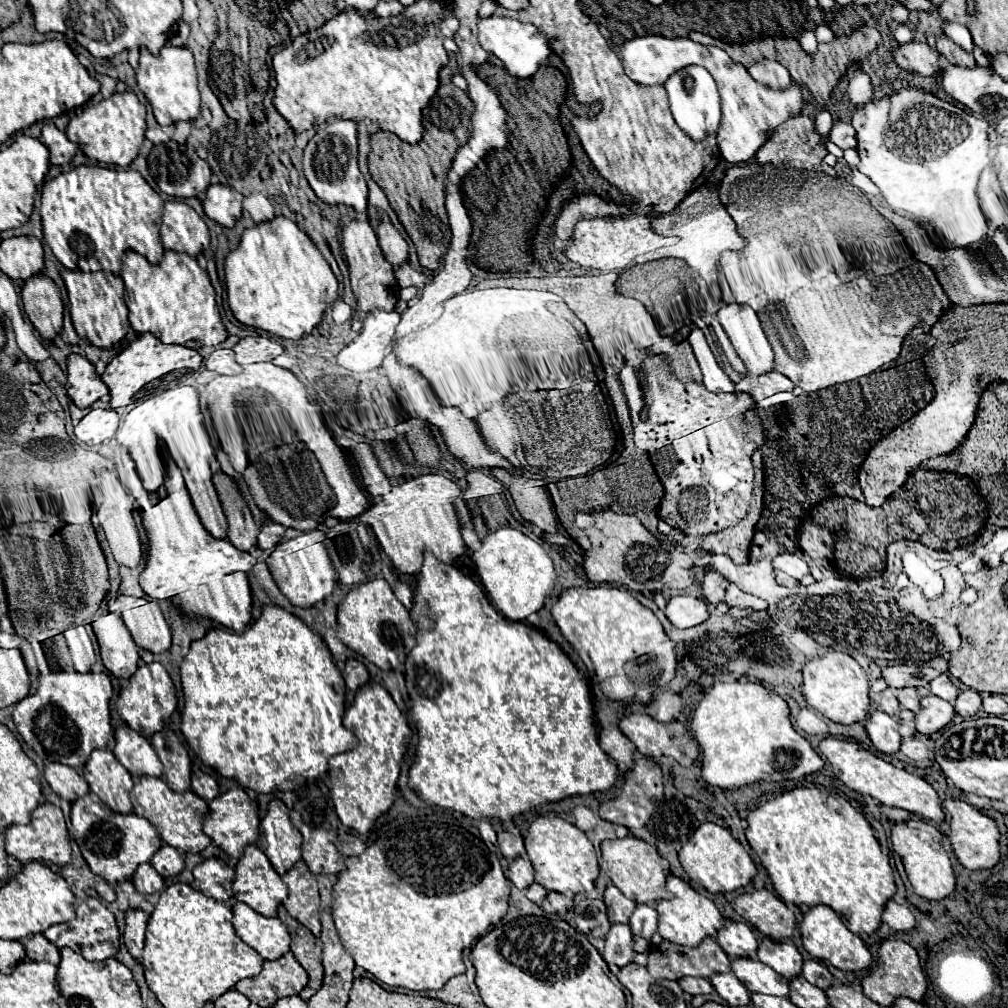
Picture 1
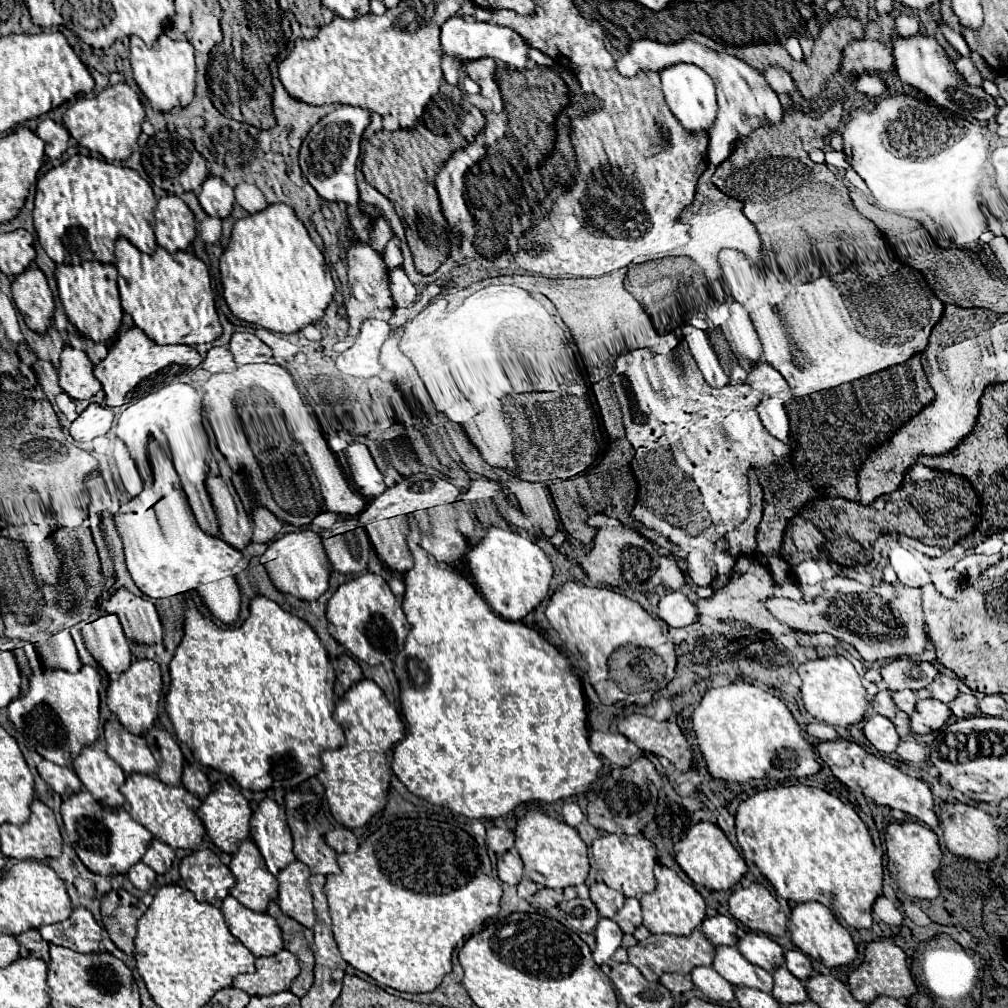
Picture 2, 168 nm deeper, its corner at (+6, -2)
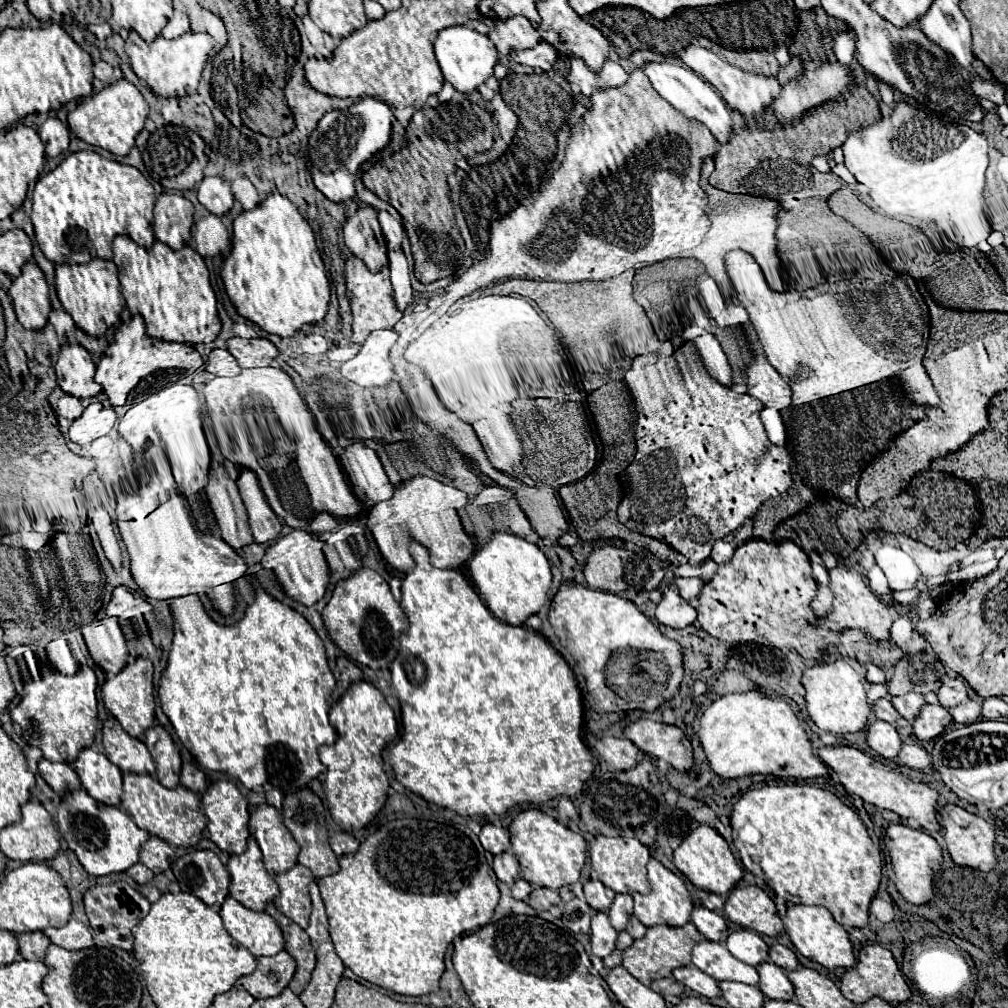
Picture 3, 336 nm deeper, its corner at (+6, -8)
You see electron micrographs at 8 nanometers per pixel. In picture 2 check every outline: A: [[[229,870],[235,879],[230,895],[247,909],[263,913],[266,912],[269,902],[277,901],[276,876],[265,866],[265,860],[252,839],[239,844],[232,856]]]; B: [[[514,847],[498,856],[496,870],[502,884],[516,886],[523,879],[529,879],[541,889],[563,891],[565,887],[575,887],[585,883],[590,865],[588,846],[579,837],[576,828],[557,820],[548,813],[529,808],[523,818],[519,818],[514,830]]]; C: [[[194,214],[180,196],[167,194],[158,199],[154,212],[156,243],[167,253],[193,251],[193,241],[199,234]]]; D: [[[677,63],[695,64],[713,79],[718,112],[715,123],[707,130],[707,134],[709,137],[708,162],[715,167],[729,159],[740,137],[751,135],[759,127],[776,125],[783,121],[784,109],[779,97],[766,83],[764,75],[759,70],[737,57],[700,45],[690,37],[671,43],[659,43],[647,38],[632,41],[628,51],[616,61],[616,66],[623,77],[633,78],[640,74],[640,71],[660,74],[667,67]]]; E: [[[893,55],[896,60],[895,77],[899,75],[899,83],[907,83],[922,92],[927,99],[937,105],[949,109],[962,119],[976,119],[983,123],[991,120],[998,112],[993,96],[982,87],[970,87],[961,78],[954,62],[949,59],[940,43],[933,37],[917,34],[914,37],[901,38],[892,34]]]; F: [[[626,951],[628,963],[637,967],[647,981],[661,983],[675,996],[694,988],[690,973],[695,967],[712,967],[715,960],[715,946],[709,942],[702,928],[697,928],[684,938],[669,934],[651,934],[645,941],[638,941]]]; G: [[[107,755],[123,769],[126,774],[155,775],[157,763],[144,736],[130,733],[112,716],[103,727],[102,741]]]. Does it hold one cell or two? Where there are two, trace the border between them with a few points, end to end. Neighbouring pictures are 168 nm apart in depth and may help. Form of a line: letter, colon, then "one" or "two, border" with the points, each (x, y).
A: one
B: two, border (514, 846), (522, 861), (522, 876), (524, 878)
C: one
D: one
E: one
F: two, border (689, 976), (679, 972), (667, 971), (658, 981)
G: one

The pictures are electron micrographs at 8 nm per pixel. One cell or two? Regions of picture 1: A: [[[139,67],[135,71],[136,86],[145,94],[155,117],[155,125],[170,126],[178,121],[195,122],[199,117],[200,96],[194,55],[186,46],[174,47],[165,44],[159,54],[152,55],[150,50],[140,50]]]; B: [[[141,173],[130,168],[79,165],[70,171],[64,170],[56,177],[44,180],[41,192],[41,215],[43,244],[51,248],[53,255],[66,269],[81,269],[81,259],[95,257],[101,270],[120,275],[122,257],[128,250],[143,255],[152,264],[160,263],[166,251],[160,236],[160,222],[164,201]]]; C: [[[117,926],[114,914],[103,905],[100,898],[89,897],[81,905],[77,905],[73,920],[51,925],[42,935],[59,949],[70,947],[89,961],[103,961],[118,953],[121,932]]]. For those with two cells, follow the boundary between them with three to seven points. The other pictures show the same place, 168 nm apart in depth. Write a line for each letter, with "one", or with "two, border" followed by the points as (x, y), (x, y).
A: one
B: one
C: one

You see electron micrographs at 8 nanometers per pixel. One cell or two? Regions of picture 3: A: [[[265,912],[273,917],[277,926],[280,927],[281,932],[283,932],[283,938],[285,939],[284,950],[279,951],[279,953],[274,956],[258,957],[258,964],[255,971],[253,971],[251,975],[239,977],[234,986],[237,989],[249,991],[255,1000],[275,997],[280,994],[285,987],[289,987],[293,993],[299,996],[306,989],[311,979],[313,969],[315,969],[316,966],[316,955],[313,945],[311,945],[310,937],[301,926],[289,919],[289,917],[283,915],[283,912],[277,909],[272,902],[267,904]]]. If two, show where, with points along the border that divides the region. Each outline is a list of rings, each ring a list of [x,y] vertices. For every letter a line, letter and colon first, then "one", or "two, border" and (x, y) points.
A: two, border (283, 950), (292, 957), (296, 965), (288, 986)

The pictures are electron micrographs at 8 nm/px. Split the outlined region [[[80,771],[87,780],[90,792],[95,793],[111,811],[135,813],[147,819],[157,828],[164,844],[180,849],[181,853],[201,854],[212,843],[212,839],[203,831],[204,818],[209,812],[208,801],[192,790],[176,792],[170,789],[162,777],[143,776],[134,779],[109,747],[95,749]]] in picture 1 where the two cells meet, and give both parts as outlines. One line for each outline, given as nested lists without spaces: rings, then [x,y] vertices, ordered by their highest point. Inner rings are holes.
[[[111,748],[95,749],[80,771],[87,780],[90,792],[95,793],[111,811],[132,813],[130,793],[135,779],[117,761]]]
[[[143,776],[135,779],[130,793],[132,813],[151,822],[166,845],[180,849],[181,853],[200,853],[212,843],[203,831],[204,818],[209,812],[208,801],[192,790],[176,792],[162,777]]]

